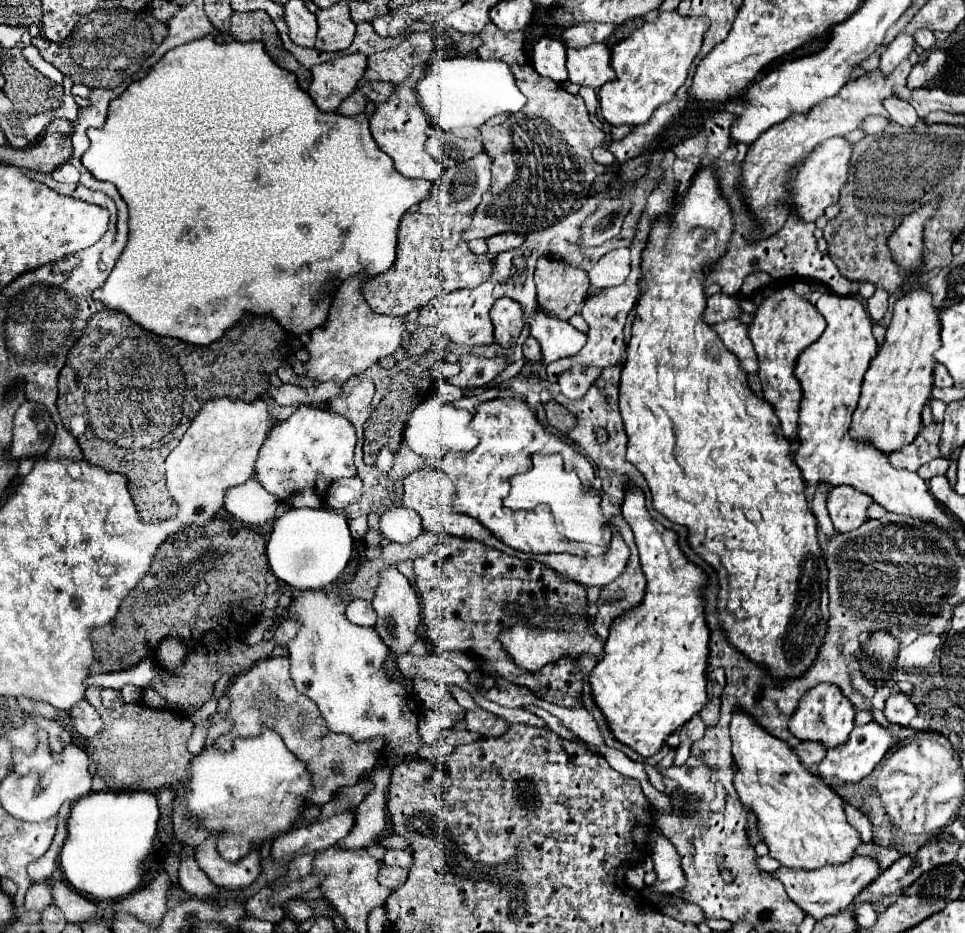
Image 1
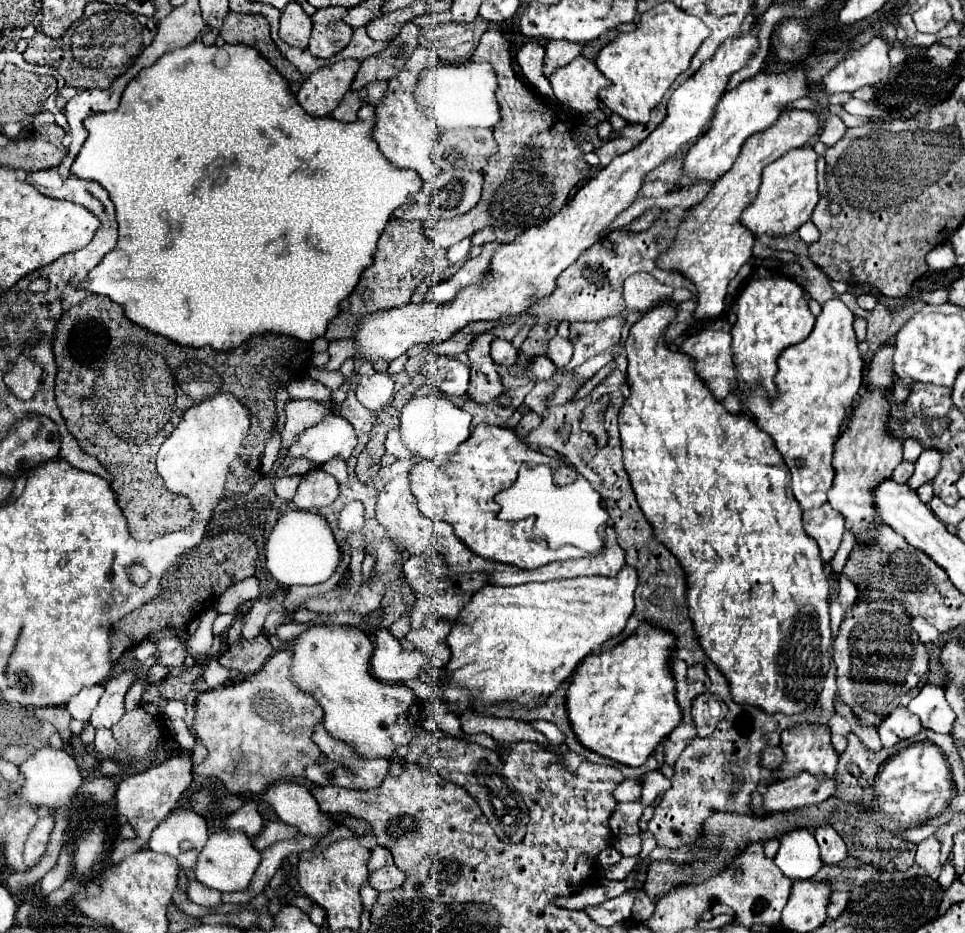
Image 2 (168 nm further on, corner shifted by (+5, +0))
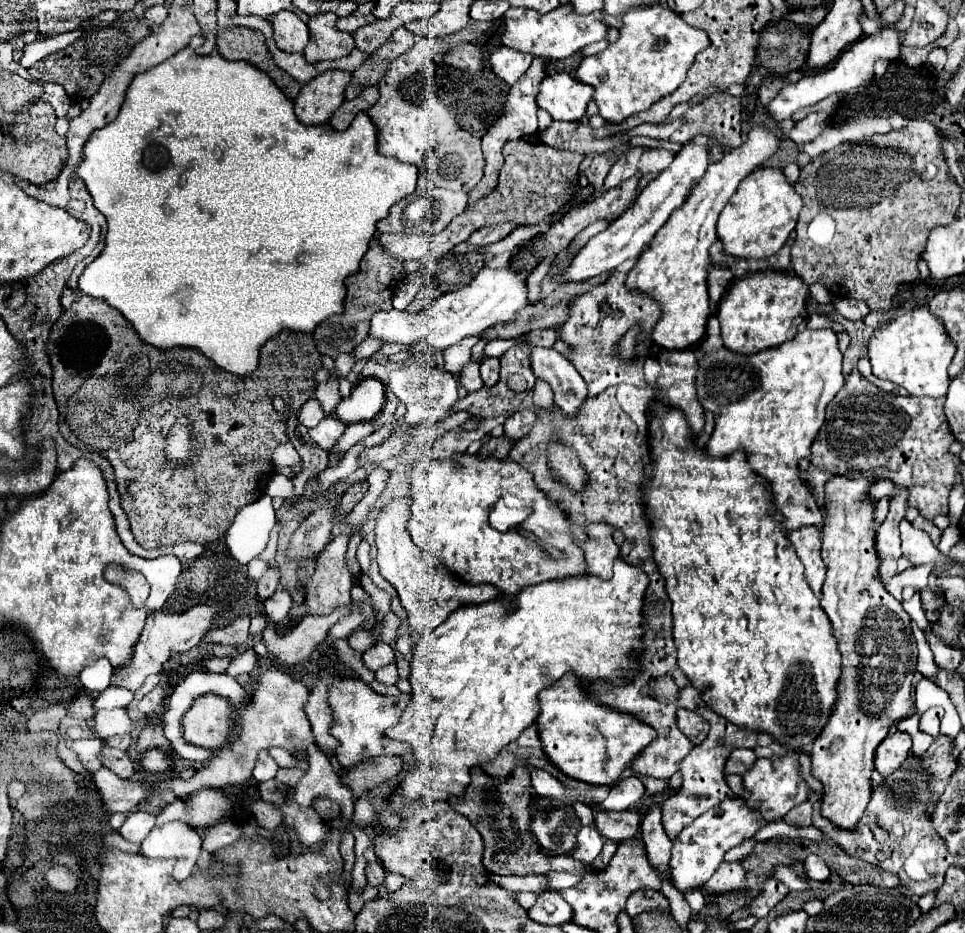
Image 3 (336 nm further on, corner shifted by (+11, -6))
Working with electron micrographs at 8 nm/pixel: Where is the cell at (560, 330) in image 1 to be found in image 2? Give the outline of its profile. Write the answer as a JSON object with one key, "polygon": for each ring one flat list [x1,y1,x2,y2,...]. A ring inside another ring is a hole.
{"polygon":[[554,336,550,342,548,342,548,350,546,350,546,356,554,362,554,366,566,366,572,358,572,352,574,352,574,346,568,338,562,338,562,336]]}

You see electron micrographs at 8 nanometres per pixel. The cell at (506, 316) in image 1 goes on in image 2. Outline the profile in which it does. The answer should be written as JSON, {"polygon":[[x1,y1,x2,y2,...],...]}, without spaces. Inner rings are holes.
{"polygon":[[494,338,492,340,492,350,490,350,490,356,496,364,512,364,516,362,516,356,518,356,518,350,504,338]]}

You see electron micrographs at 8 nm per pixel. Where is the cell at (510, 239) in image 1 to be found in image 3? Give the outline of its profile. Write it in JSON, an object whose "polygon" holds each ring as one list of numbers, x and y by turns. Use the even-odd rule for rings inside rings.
{"polygon":[[509,222,491,227,483,227,480,228,478,232,474,232,474,234,468,238,468,242,478,244,478,246,488,246,488,244,498,242,498,240,502,240,504,236,508,236,513,228,513,225]]}

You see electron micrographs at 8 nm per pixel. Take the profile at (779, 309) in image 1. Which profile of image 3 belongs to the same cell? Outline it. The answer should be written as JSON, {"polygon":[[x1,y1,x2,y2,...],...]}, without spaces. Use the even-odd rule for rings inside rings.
{"polygon":[[768,268,734,280,720,300,716,314,722,328,720,336,724,346,742,354,754,354,792,340,806,316,806,298,808,286,802,282,802,278,788,272]]}

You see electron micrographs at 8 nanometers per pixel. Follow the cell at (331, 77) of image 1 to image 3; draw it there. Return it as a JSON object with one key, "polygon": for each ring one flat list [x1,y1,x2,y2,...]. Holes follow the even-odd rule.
{"polygon":[[328,70,310,80,294,102,296,116,302,124,324,124,334,110,344,102,344,90,350,82,350,72]]}

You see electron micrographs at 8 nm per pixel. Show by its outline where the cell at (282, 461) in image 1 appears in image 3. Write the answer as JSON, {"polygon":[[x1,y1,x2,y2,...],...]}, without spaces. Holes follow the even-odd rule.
{"polygon":[[326,416,316,428,310,430,310,438,320,446,320,448,326,448,330,450,338,438,344,434,346,430,346,424,342,424,338,418,332,418,332,416]]}

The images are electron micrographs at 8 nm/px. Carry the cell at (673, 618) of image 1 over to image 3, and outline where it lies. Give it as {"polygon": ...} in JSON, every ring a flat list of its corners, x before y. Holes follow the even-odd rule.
{"polygon":[[566,674,542,690,538,702,540,714,536,724,546,758,568,778,586,784,616,784,622,770,638,756,638,752,642,752,642,748,646,748,646,744,650,744,650,740,654,740,654,730,646,728,640,720,634,720,634,716,610,712,610,708,600,708,594,700,588,700,586,690,572,674]]}

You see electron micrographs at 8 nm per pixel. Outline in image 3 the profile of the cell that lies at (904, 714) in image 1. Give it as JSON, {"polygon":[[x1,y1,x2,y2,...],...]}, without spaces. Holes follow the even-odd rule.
{"polygon":[[896,732,890,734,876,752,876,770,880,772,882,778,888,778,892,772,896,772,904,760,910,754,910,746,912,740,910,736,906,736,906,732]]}

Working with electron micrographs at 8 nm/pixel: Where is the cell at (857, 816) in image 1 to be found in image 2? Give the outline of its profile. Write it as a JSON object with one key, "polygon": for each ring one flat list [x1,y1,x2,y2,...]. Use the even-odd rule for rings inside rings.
{"polygon":[[818,826,816,828,816,842,820,844,822,862,834,864,848,856,848,846,842,836,832,826]]}

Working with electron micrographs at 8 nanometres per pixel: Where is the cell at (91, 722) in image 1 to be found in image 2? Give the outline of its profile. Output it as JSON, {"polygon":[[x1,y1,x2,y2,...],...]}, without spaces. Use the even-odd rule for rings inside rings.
{"polygon":[[96,728,96,740,94,740,94,746,98,752,102,752,106,758,110,758,112,754,116,754,118,750,118,744,112,736,112,732,108,728]]}

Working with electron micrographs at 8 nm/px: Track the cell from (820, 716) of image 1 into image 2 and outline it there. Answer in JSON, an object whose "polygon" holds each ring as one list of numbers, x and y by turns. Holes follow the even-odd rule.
{"polygon":[[796,724,782,734,782,744,786,750,784,768,774,774,774,778,794,778,802,770,812,774,834,774,840,754,830,742,830,728,824,724]]}

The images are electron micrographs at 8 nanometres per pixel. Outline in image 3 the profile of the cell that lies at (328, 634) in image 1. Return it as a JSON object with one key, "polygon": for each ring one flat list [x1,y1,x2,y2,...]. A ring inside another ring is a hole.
{"polygon":[[336,678,330,686,330,706,334,710,334,724,330,728,330,734,338,740,338,746,334,750,338,762,344,768,352,768,366,758,406,754,406,744,386,738,384,730,398,722,398,716,406,708,408,700,410,696,406,694,400,696,376,694,370,686,366,686,358,678]]}

